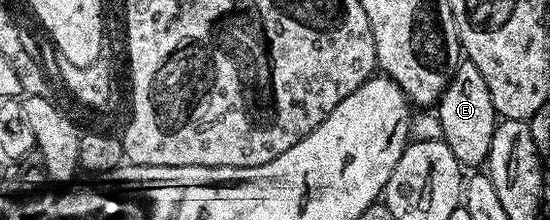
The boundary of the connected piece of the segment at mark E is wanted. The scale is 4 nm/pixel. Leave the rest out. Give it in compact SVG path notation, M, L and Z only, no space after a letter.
M462 59L457 72L451 78L447 90L443 90L440 100L435 105L437 120L441 123L440 139L455 154L455 158L466 169L476 164L484 165L489 158L491 138L495 134L499 117L491 102L491 90L487 90L487 82L483 82L483 74L479 74L479 66L468 59Z

